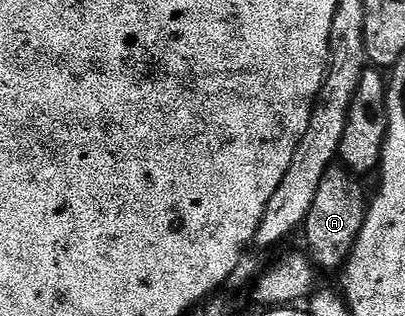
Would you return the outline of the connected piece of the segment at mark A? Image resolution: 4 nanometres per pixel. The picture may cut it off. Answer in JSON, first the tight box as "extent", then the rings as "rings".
{"extent":[304,164,368,271],"rings":[[[338,164],[331,166],[324,180],[320,180],[320,189],[316,191],[316,200],[312,200],[312,208],[308,212],[304,227],[305,253],[319,271],[341,271],[354,250],[366,219],[368,205],[368,190],[366,194],[365,188],[358,182],[361,181],[355,175]]]}

